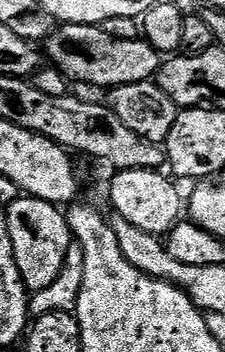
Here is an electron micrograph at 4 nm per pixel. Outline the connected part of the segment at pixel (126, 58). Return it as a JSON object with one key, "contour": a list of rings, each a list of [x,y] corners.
{"contour":[[[61,24],[46,42],[46,57],[53,66],[61,69],[69,82],[81,81],[84,85],[101,85],[104,91],[111,91],[117,85],[142,83],[153,80],[162,64],[162,55],[146,40],[114,39],[106,35],[99,25]]]}

